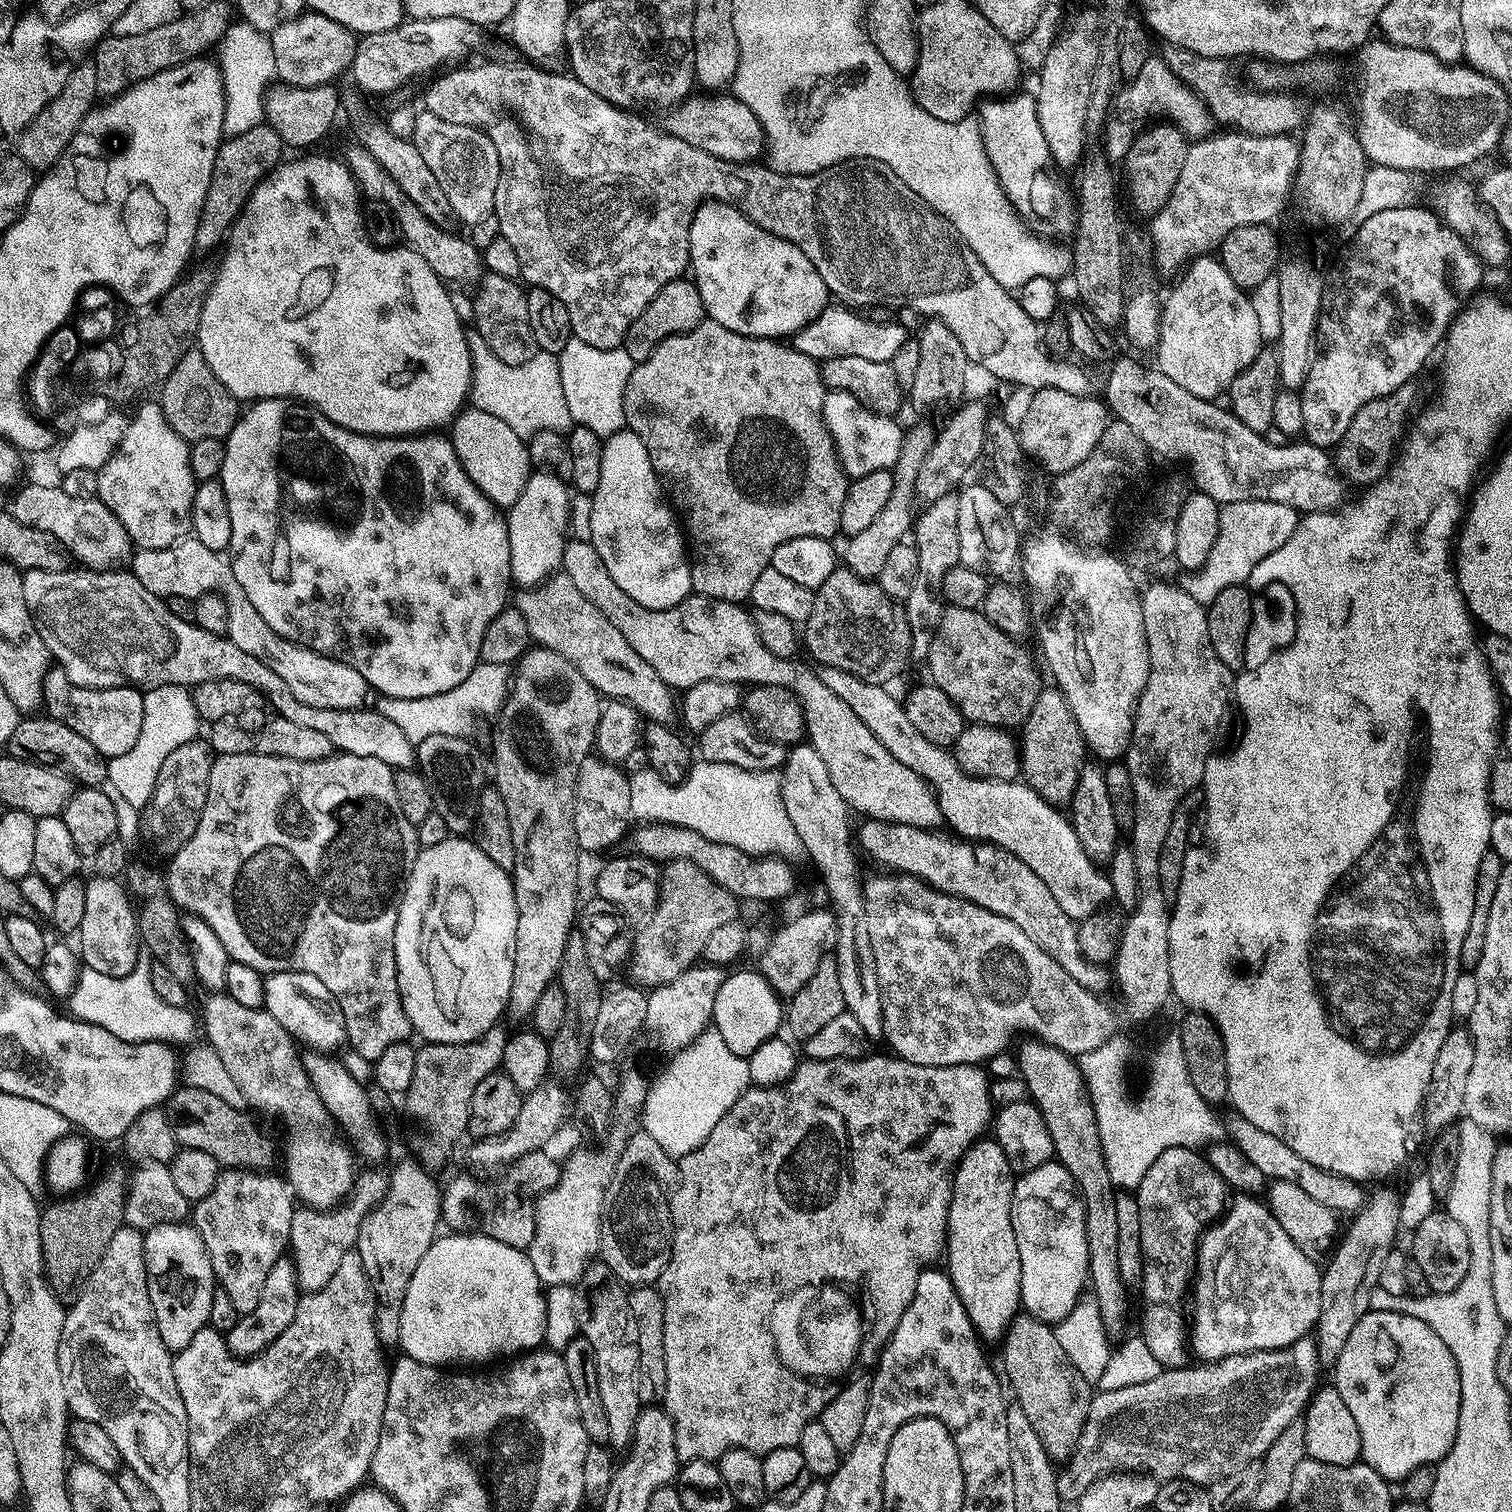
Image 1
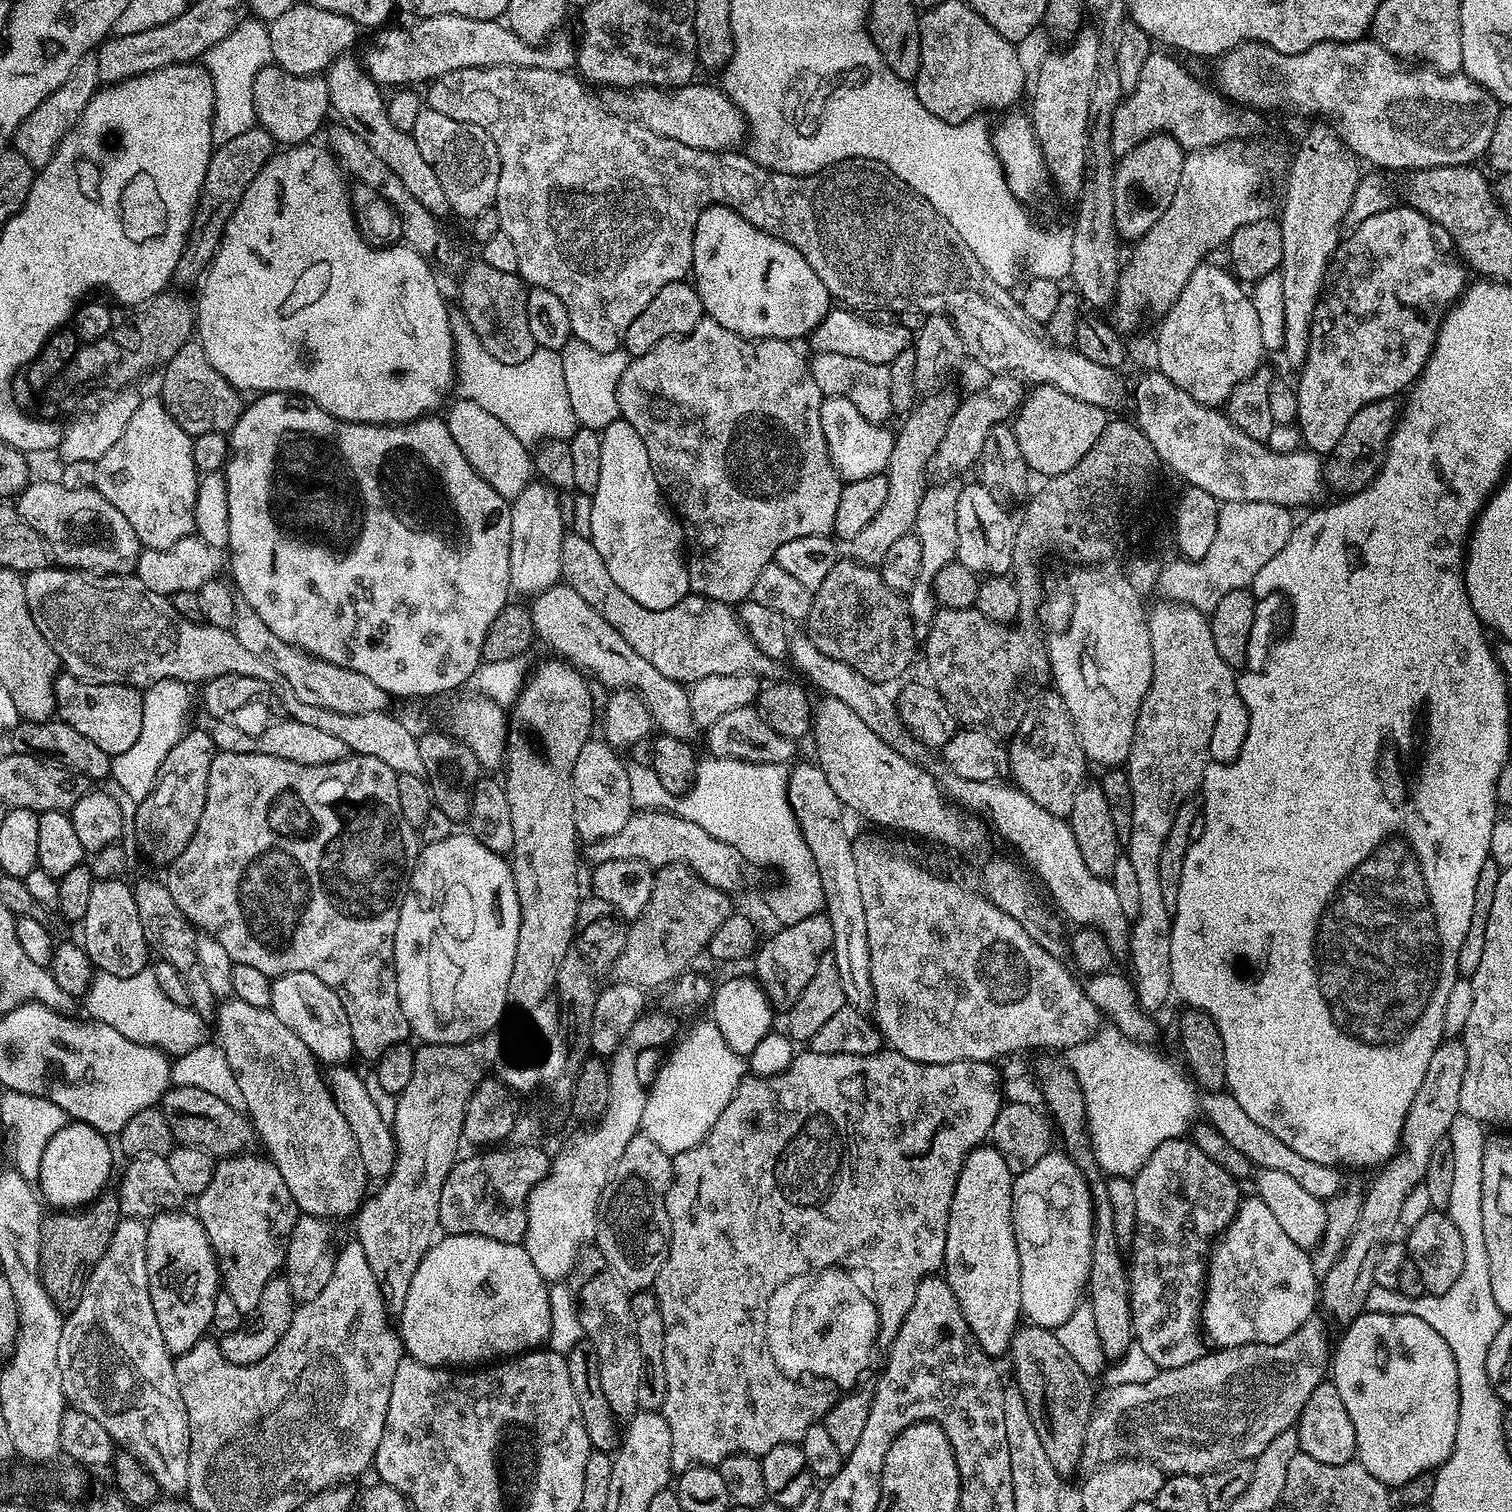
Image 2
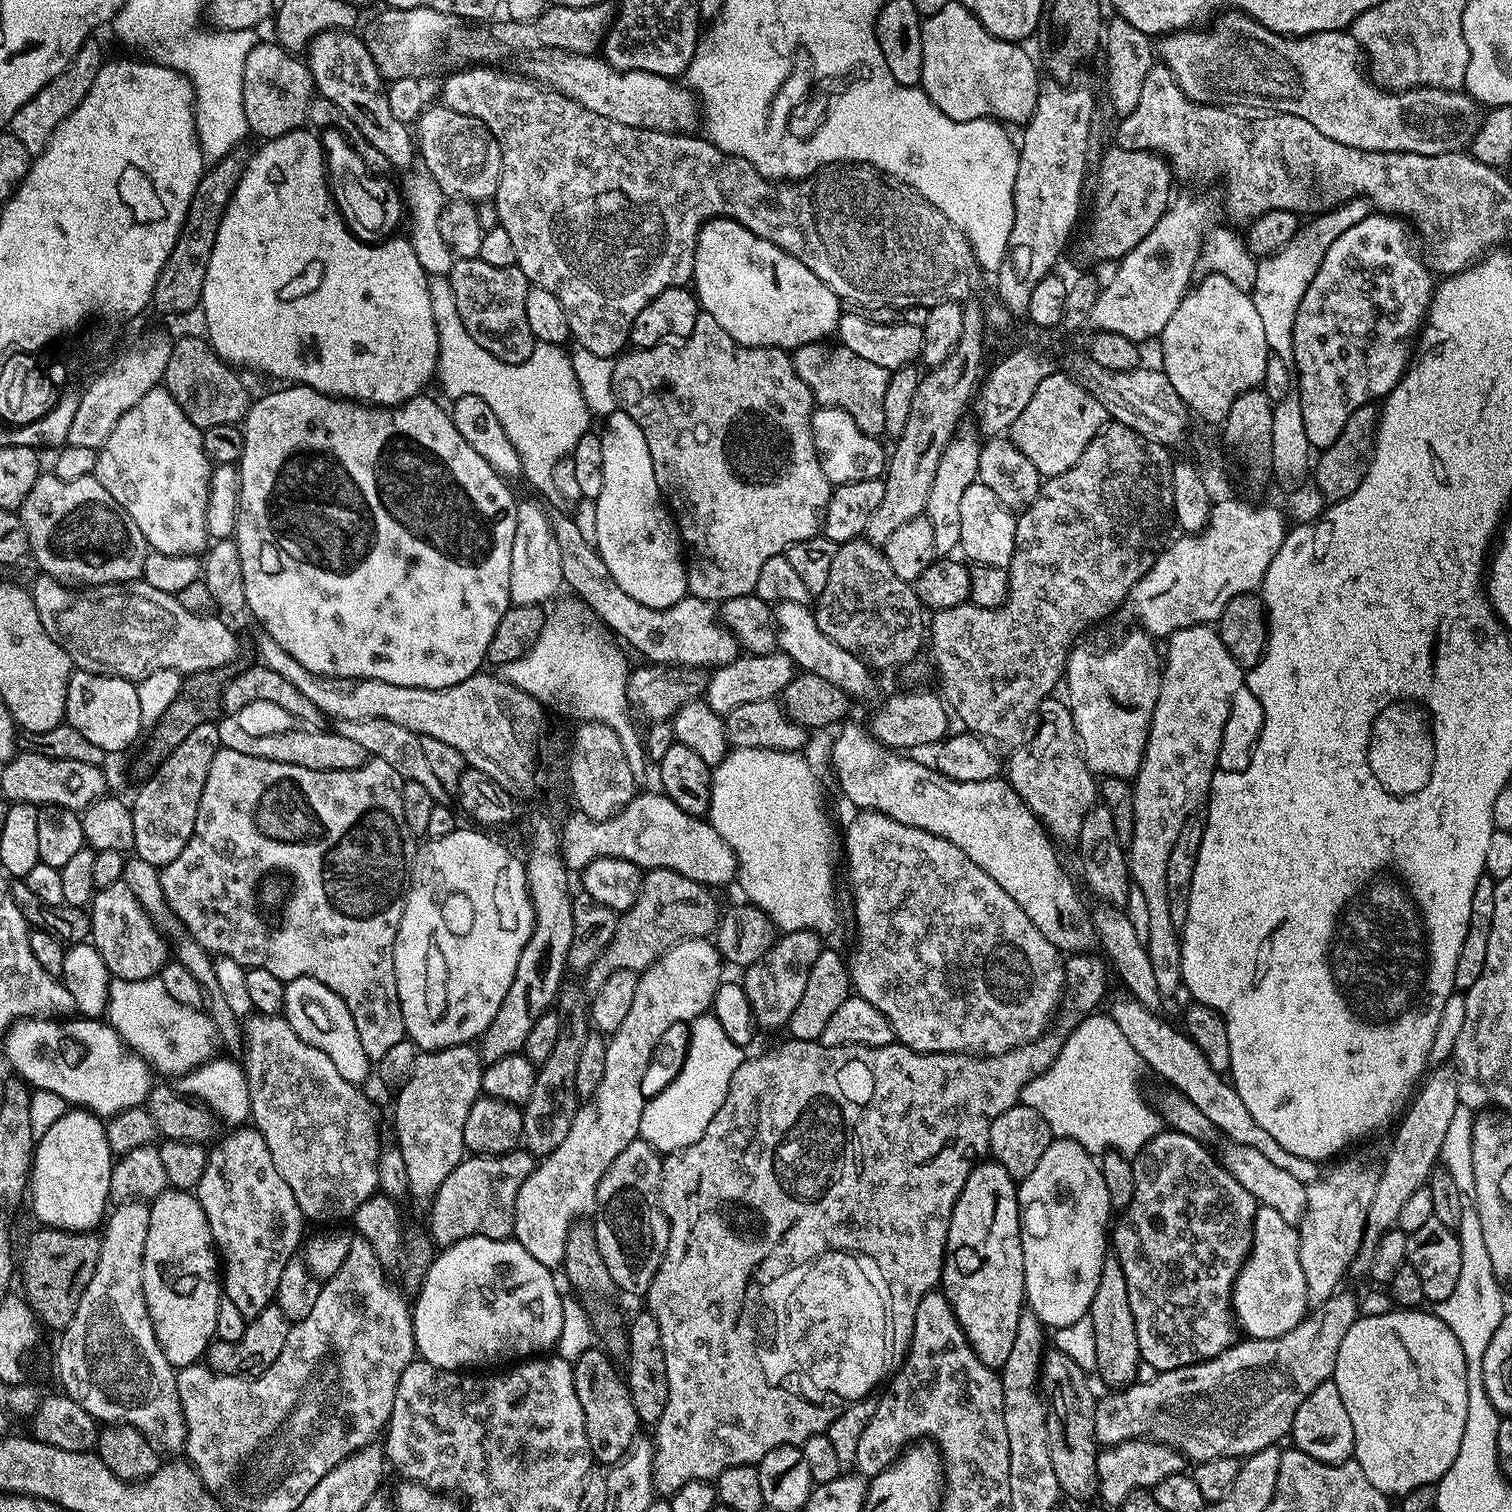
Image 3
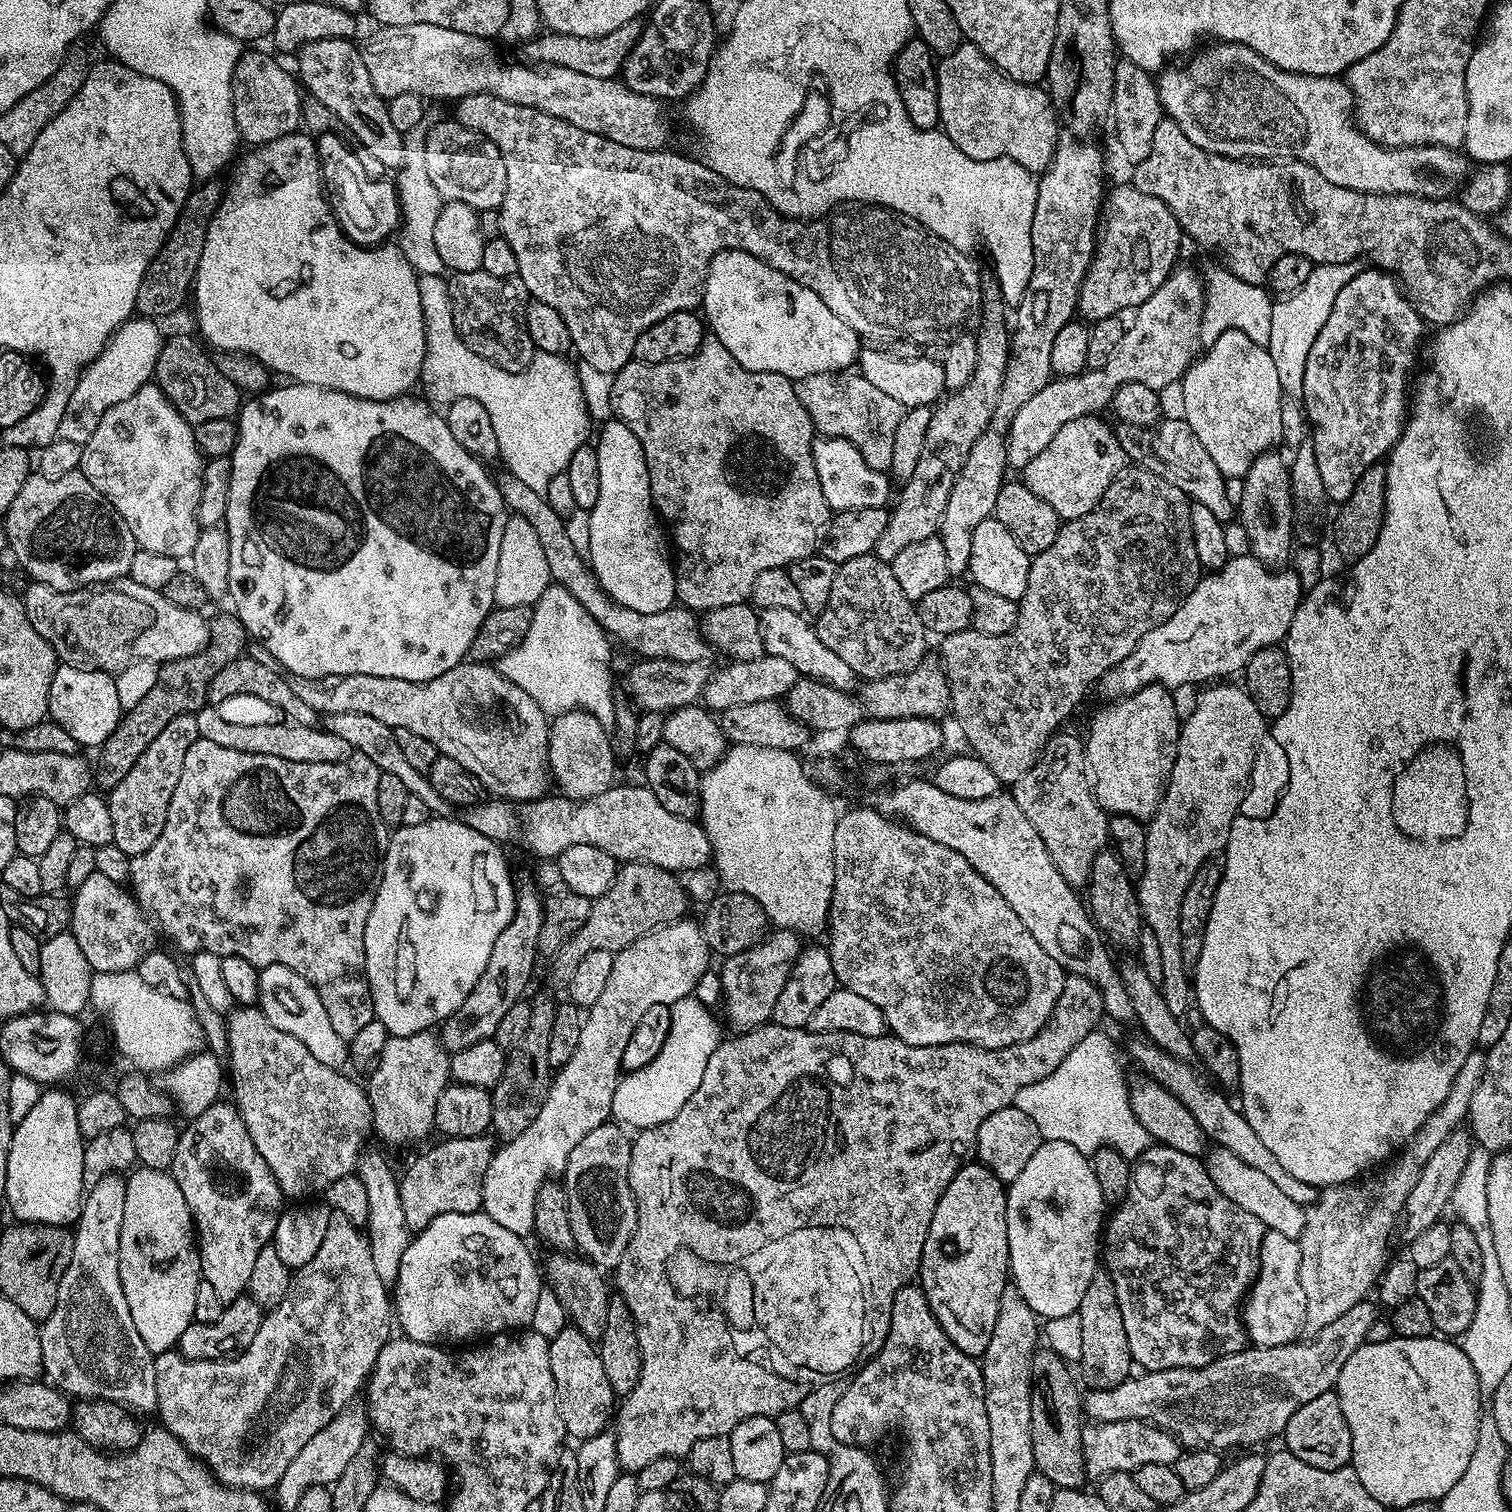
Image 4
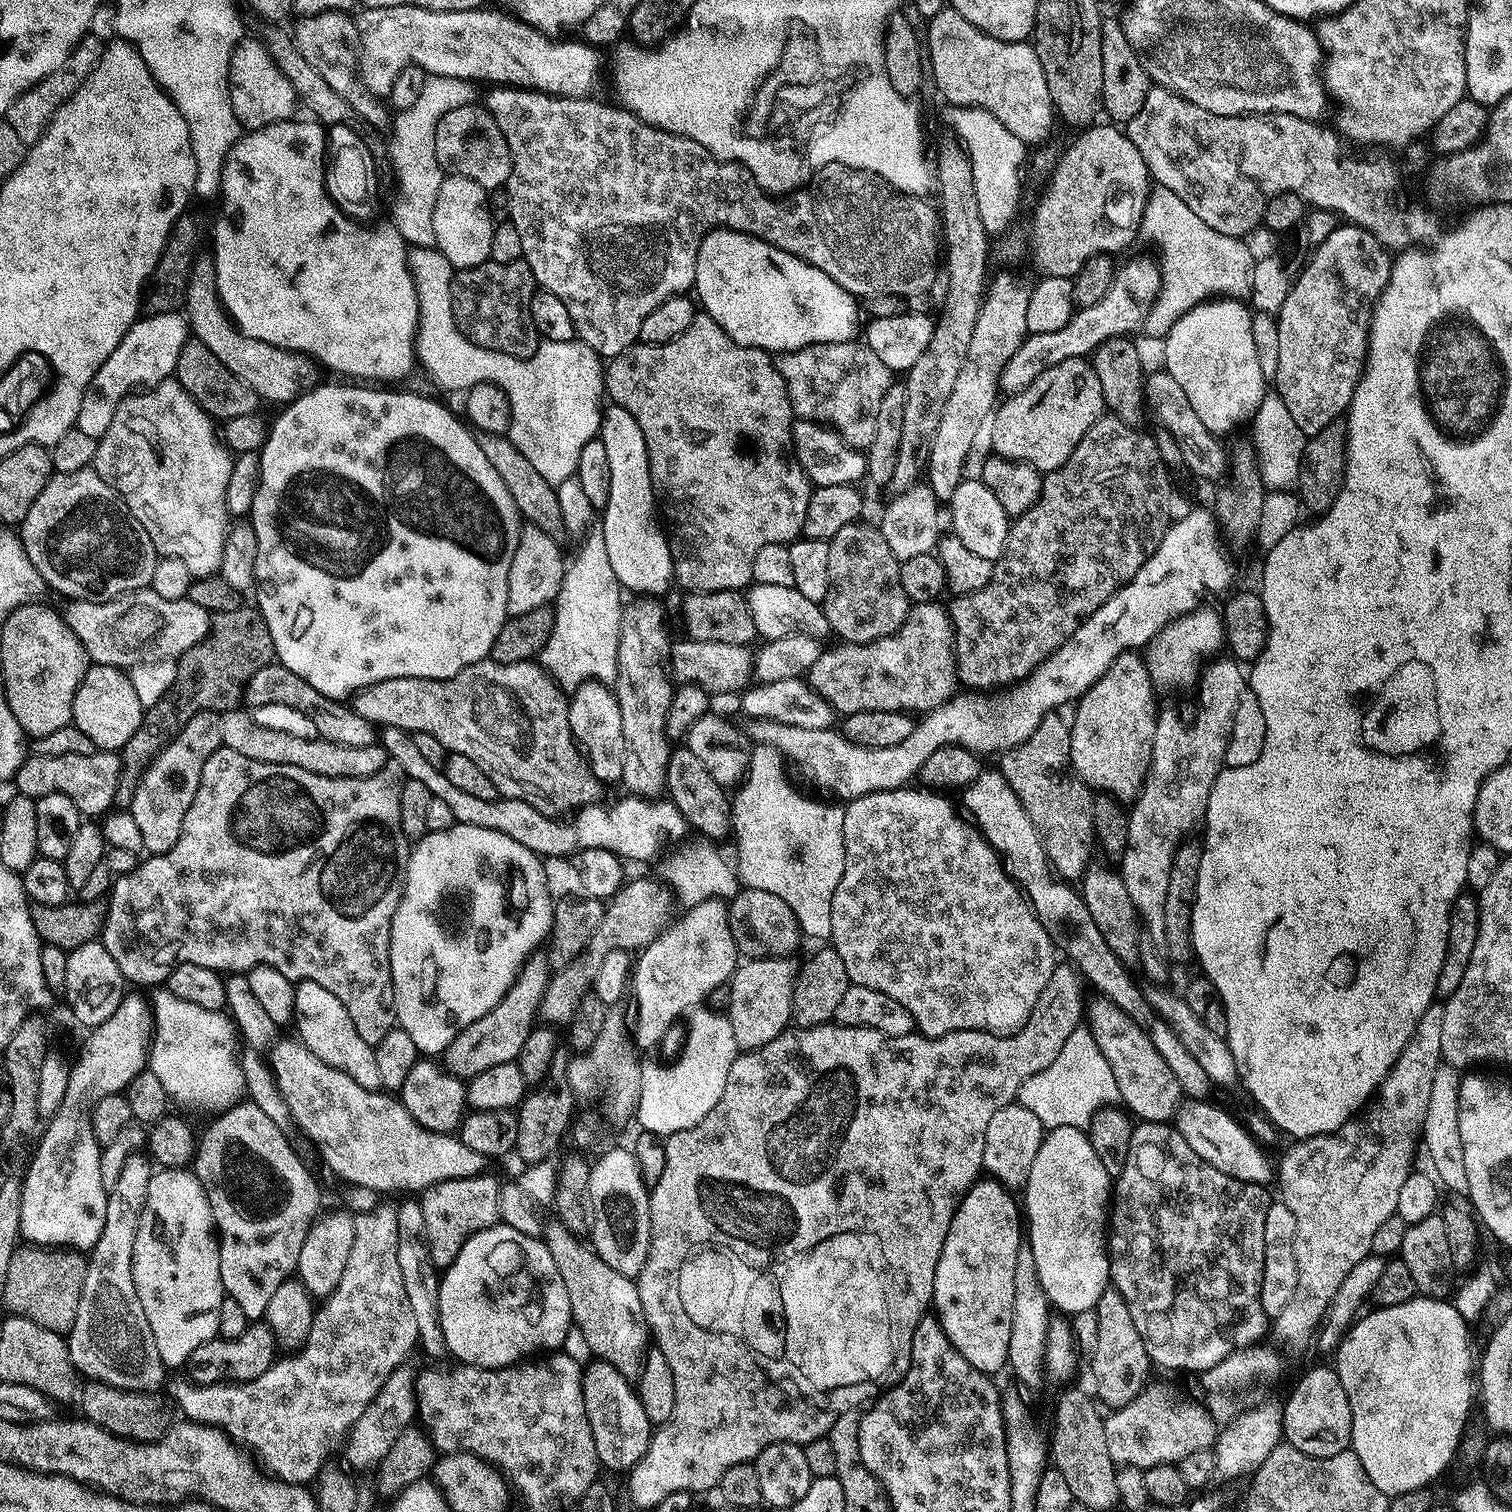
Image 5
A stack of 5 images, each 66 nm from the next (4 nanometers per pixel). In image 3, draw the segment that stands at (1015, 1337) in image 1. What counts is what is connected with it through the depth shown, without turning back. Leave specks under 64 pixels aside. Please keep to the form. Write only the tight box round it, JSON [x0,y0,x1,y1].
[1042,1351,1098,1499]

